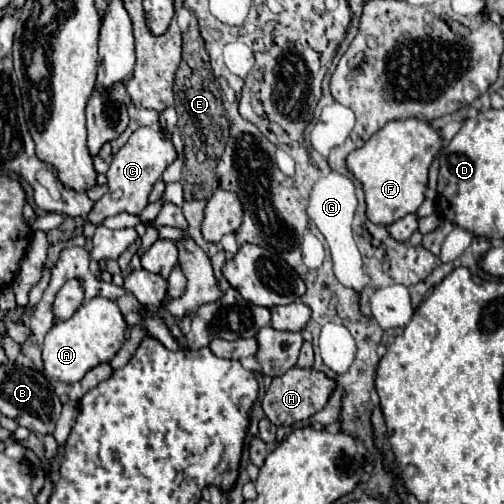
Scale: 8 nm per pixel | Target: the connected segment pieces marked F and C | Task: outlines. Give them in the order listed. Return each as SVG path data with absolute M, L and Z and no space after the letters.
M412 117L386 123L364 143L364 147L348 155L346 165L364 187L368 205L366 215L372 223L388 227L404 215L418 211L426 199L424 193L428 189L428 169L442 147L444 139L440 131L428 121Z
M152 127L136 129L132 133L132 137L128 139L128 143L114 155L110 169L106 173L108 192L100 201L96 201L94 211L88 215L86 221L100 225L110 215L118 215L118 213L138 215L144 209L144 205L148 203L152 185L162 177L164 169L176 161L176 157L178 157L178 153L176 153L174 143L168 137L164 137L160 131L154 131Z

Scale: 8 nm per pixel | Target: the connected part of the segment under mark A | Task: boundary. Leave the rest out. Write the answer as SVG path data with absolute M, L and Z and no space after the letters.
M104 297L90 299L88 303L82 303L80 309L70 319L56 321L54 327L48 331L42 347L44 373L56 381L76 383L92 367L100 363L110 363L112 357L124 345L126 333L128 333L128 323L124 323L124 315L120 313L114 301Z

